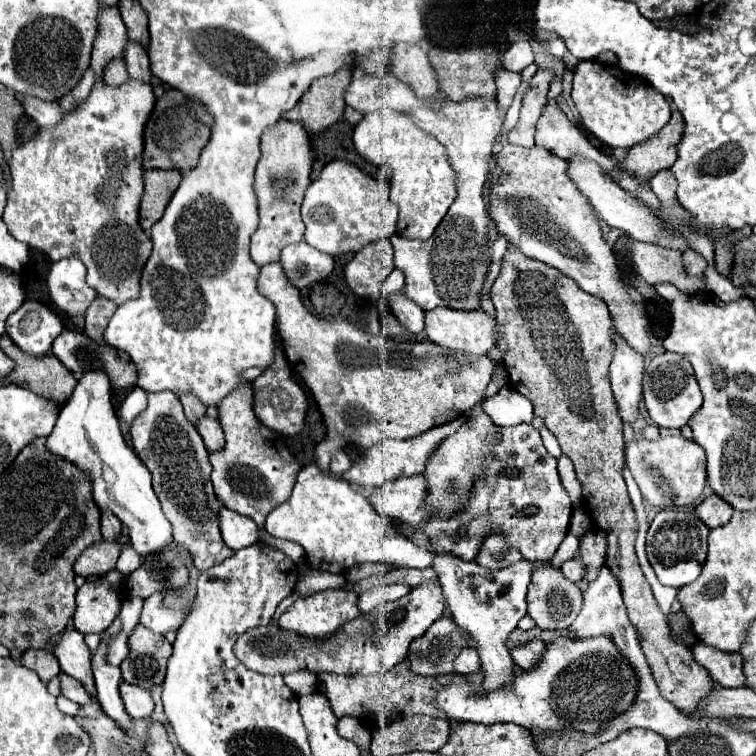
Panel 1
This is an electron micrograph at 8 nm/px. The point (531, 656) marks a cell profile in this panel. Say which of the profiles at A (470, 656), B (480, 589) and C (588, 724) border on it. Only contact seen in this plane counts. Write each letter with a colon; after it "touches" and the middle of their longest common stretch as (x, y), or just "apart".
A: apart
B: touches (512, 658)
C: touches (538, 659)

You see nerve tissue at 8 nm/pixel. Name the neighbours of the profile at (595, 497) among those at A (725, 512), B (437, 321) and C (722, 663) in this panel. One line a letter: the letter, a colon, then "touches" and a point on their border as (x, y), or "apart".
A: apart
B: touches (498, 330)
C: touches (703, 667)

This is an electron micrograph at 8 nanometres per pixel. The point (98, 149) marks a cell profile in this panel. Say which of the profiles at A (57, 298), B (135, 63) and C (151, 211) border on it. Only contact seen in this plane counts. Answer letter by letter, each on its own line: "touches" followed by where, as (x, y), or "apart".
A: touches (85, 270)
B: touches (140, 81)
C: touches (140, 203)

